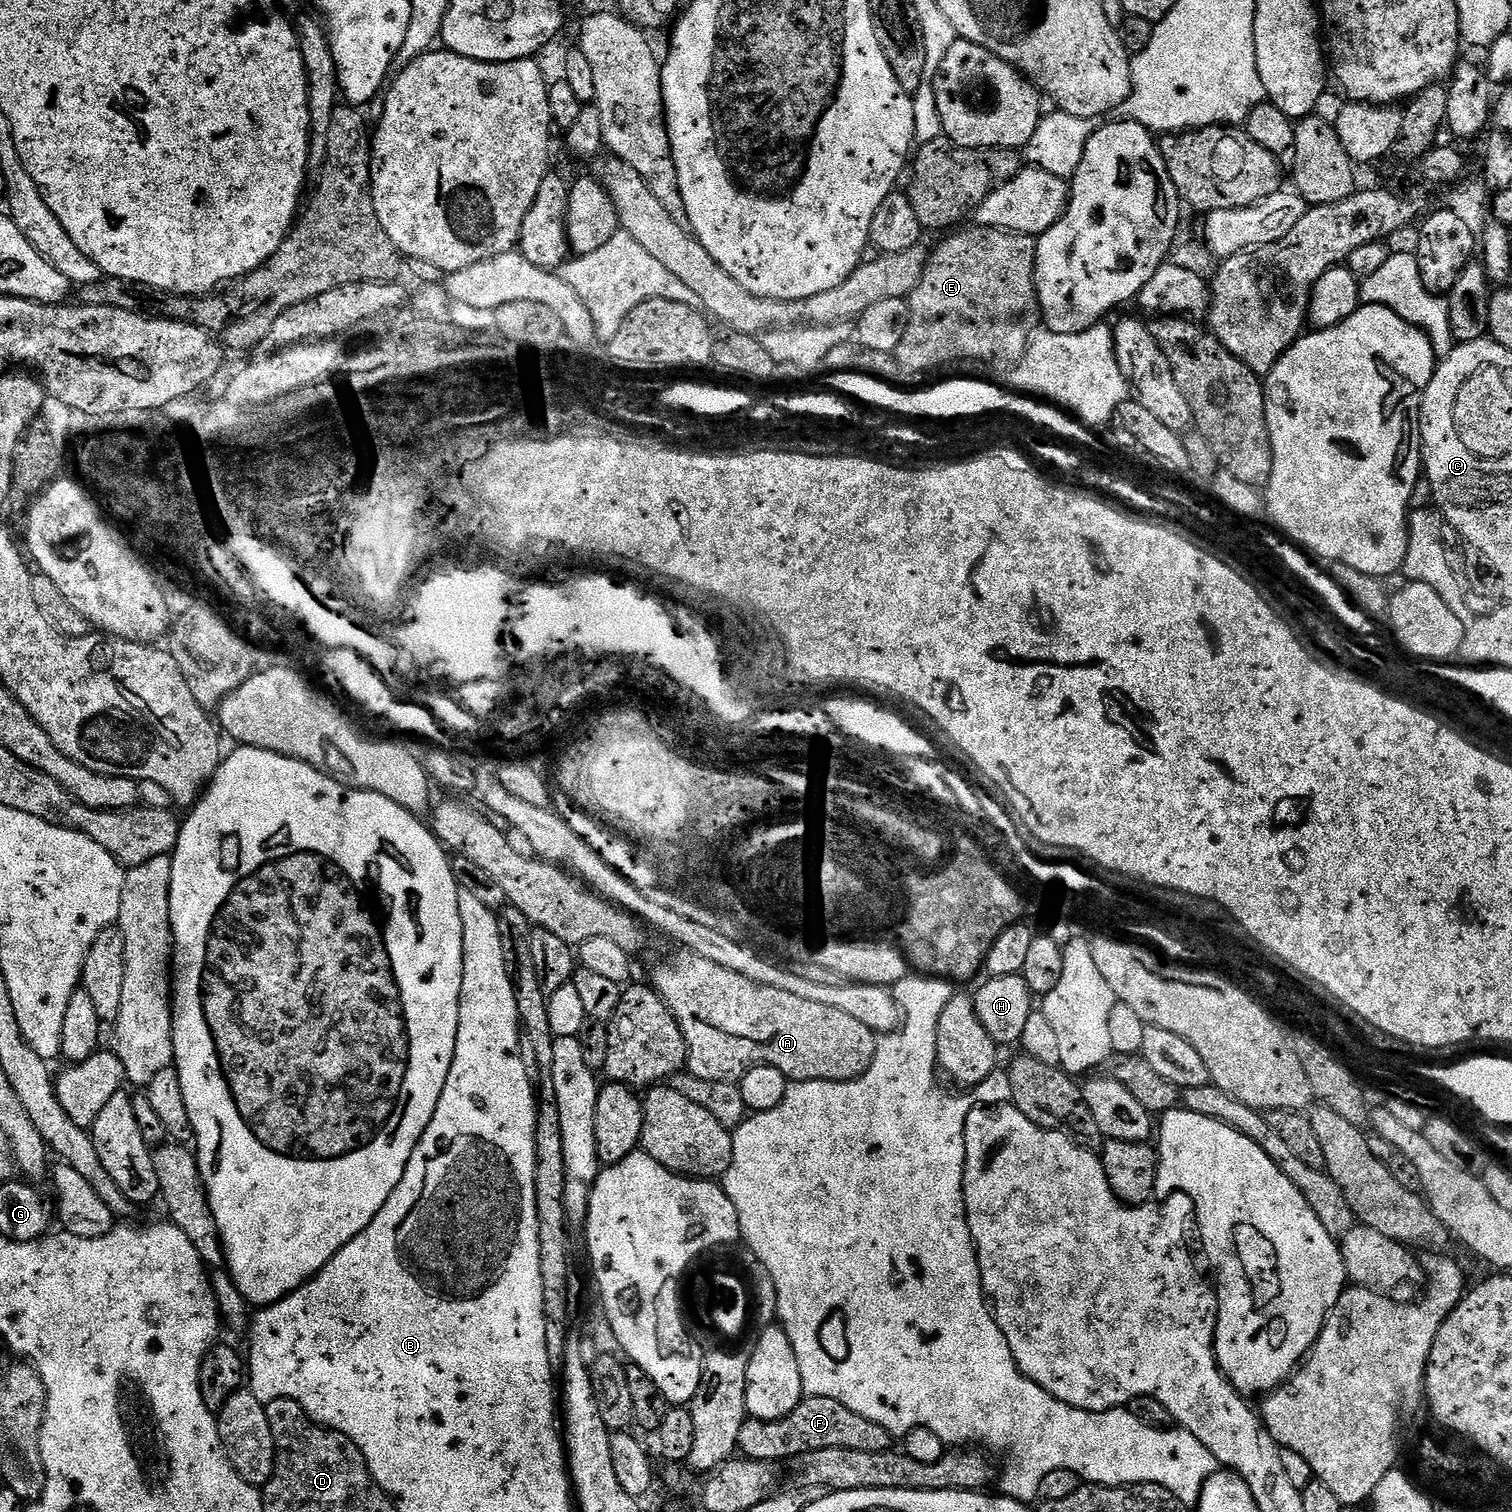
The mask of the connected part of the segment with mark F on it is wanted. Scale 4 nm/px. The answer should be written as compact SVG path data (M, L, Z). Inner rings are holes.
M805 1395L799 1406L786 1418L766 1422L765 1420L747 1419L742 1426L739 1451L748 1458L759 1458L769 1462L803 1458L809 1452L826 1450L827 1448L849 1448L850 1450L866 1450L870 1454L889 1451L893 1447L894 1437L878 1422L870 1422L870 1418L862 1418L862 1414L854 1414L842 1402L834 1402L834 1398Z

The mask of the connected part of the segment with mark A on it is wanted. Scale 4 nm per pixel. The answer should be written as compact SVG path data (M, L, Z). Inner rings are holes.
M677 951L677 956L672 956L669 960L664 960L652 972L651 987L655 988L656 993L666 1002L668 1009L674 1014L682 1034L686 1038L688 1047L687 1071L694 1078L702 1078L706 1082L726 1082L731 1080L739 1082L746 1073L758 1064L769 1064L782 1074L788 1077L789 1081L798 1080L857 1080L866 1069L872 1065L876 1057L877 1033L872 1032L862 1022L850 1018L850 1014L843 1010L834 1010L834 1006L821 1006L818 1002L806 1002L806 998L798 998L794 994L785 994L782 990L774 990L774 986L762 986L758 982L750 982L750 978L742 978L742 974L734 974L734 970L726 970L724 966L717 966L714 962L706 962L706 958L698 958L698 954L693 952Z

